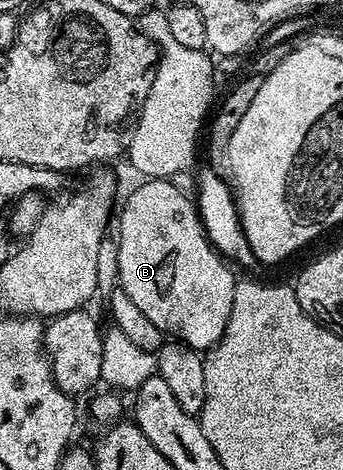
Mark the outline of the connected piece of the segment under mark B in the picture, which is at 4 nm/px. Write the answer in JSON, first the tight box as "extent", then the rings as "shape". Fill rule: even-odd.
{"extent":[115,178,237,350],"shape":[[[147,178],[139,183],[143,184],[128,194],[123,213],[117,216],[119,253],[115,260],[119,263],[118,287],[129,294],[133,306],[137,306],[137,310],[141,310],[141,314],[145,314],[145,318],[168,337],[196,350],[210,350],[225,334],[225,326],[229,326],[237,276],[231,273],[232,265],[207,241],[196,201],[186,191],[167,178]]]}

